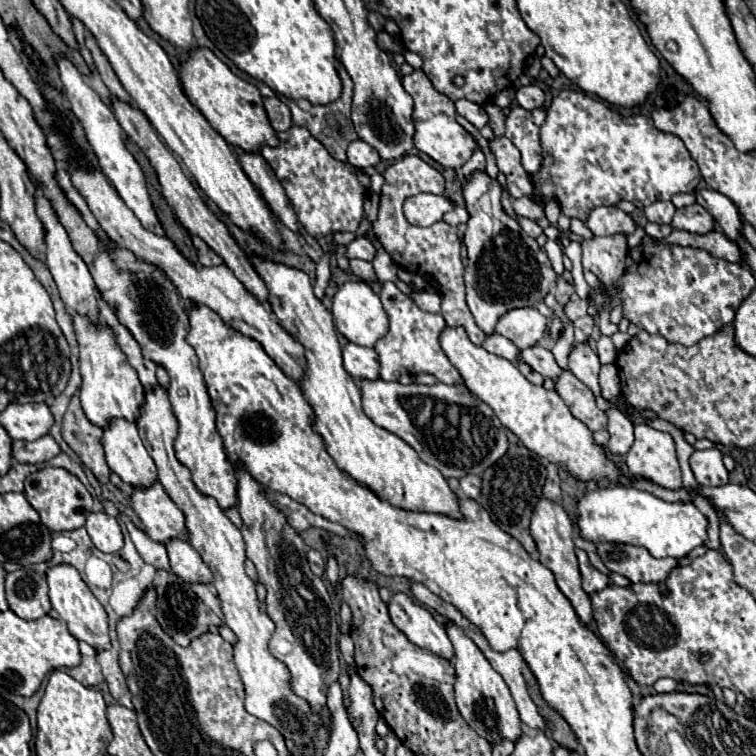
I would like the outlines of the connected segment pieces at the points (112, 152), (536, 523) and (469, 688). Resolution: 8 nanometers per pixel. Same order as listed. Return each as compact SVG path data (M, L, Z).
M60 59L58 61L58 69L60 69L60 77L62 77L62 83L64 83L64 95L74 111L74 115L78 117L78 121L84 125L84 131L86 131L86 137L88 137L88 143L92 145L96 157L98 157L98 163L100 163L100 169L102 173L110 179L110 183L116 187L118 195L122 197L122 201L134 211L134 215L140 219L140 223L156 233L156 235L164 235L164 229L154 213L154 207L152 207L152 201L150 201L150 195L148 195L148 187L146 187L146 181L144 181L144 175L142 175L142 169L140 165L136 163L136 159L130 155L130 151L126 149L124 145L124 139L122 139L122 127L118 125L112 109L108 109L96 91L90 89L90 85L86 83L86 79L78 73L78 69L68 61L68 59Z
M542 497L534 507L532 523L530 523L530 535L536 541L536 547L538 547L538 553L540 553L540 563L546 565L554 573L560 591L568 597L568 601L572 603L572 607L574 607L576 615L580 617L580 621L588 623L592 619L592 607L590 607L590 597L584 593L582 583L580 583L580 571L578 571L576 555L574 555L572 533L574 533L572 521L570 521L566 509L560 503Z
M452 621L446 623L446 633L454 645L454 657L450 663L454 665L456 671L456 683L454 683L454 693L456 693L456 705L460 715L466 719L466 723L484 739L500 741L500 739L510 739L516 741L522 733L522 721L516 711L516 703L510 695L510 689L506 687L502 675L492 669L484 653L476 647L476 643Z

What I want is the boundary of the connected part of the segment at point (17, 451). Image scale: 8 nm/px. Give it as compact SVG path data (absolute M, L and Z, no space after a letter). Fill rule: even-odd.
M44 435L42 439L36 439L32 443L28 443L28 441L14 441L12 455L14 455L14 459L18 463L38 465L38 463L46 463L52 457L60 455L60 447L58 447L58 443L54 441L52 435Z

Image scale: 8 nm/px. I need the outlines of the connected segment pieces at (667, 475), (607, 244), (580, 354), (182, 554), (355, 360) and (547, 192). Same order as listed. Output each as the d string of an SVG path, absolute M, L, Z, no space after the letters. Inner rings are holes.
M636 425L634 437L632 449L626 453L630 475L634 479L646 479L664 489L680 489L682 471L676 459L672 437L648 425Z
M616 233L608 237L592 237L582 241L582 265L592 271L604 285L612 285L624 273L626 237Z
M588 343L574 347L574 351L570 355L570 371L576 377L580 377L580 381L584 385L588 385L596 397L601 395L598 379L600 368L598 355L588 347Z
M172 539L166 543L166 549L174 575L188 583L214 583L212 571L188 541Z
M348 343L342 349L342 357L344 357L344 369L348 371L350 377L366 381L376 381L380 377L378 353L374 349Z
M560 91L550 107L546 109L546 121L540 127L540 143L544 165L538 173L528 175L534 185L534 195L540 201L556 201L562 215L576 217L582 223L588 219L590 211L602 205L616 205L622 199L636 203L640 209L654 201L670 201L676 193L692 193L702 181L696 161L690 157L682 139L660 131L654 121L646 115L622 115L614 111L600 99L592 99L582 91Z

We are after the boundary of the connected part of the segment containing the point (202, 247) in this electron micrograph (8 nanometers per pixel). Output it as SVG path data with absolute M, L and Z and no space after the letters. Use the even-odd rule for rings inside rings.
M192 235L192 241L194 241L196 253L198 253L198 261L200 261L204 267L212 267L212 265L220 265L220 263L222 263L222 259L220 259L198 235Z

